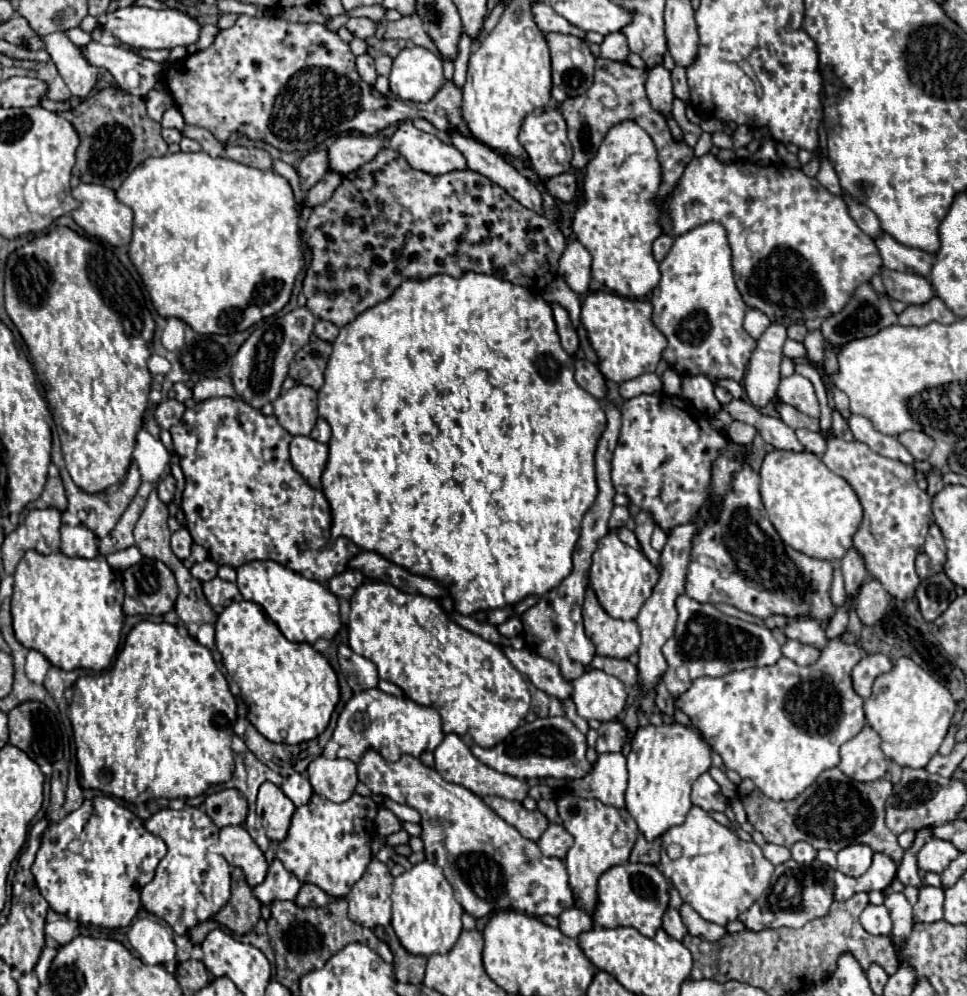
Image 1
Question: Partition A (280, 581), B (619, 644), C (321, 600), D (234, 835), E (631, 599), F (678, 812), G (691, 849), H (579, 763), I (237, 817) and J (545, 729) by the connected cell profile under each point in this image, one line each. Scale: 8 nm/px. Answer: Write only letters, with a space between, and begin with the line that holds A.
A C
B
D
E
F
G
H J
I

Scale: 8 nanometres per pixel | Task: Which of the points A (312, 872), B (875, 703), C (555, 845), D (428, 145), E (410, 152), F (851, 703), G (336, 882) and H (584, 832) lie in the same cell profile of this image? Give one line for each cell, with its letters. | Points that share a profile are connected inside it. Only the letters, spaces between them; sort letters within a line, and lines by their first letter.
A G
B
C
D E
F
H

